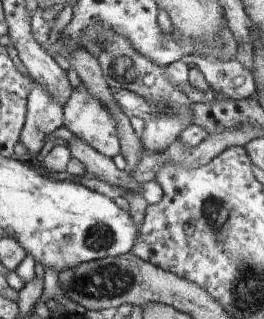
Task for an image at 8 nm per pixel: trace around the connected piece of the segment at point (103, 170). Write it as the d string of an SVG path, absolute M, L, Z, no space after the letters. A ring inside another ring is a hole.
M74 137L74 140L68 143L71 153L78 160L81 160L86 167L86 172L94 177L110 182L112 186L122 186L122 170L118 169L113 158L98 152L82 139Z

